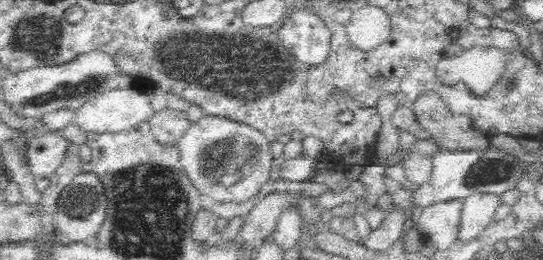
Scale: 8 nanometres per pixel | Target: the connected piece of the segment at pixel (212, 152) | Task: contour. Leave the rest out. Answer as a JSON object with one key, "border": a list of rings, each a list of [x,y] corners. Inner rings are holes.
{"border":[[[205,115],[196,122],[190,122],[188,131],[176,144],[180,154],[180,161],[184,171],[191,178],[193,184],[197,183],[199,193],[211,197],[216,202],[247,201],[268,179],[271,161],[270,142],[259,131],[249,127],[249,124],[237,123],[225,118]]]}

